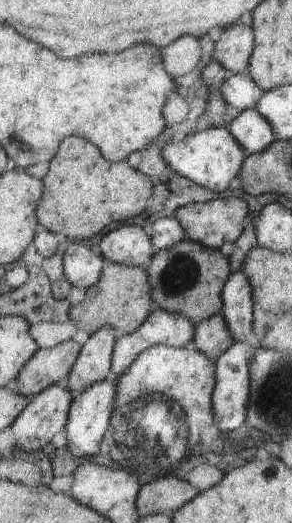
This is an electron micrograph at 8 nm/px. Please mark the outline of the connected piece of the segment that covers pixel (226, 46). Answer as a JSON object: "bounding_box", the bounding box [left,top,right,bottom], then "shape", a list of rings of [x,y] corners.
{"bounding_box":[213,25,256,74],"shape":[[[233,25],[216,33],[216,40],[213,58],[235,74],[249,73],[256,46],[254,29],[247,25]]]}

